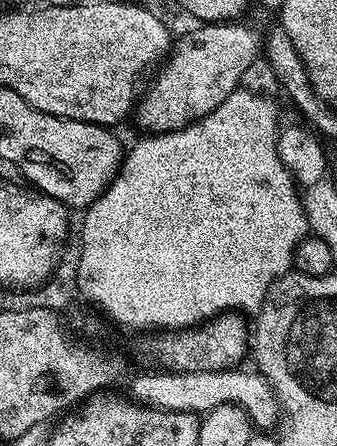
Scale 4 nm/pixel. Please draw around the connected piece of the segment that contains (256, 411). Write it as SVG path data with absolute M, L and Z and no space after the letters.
M235 367L216 371L153 371L154 373L146 373L133 379L129 396L140 406L195 415L203 415L212 408L235 406L243 411L254 427L273 428L278 421L278 404L271 387L257 372L240 370L241 368Z

